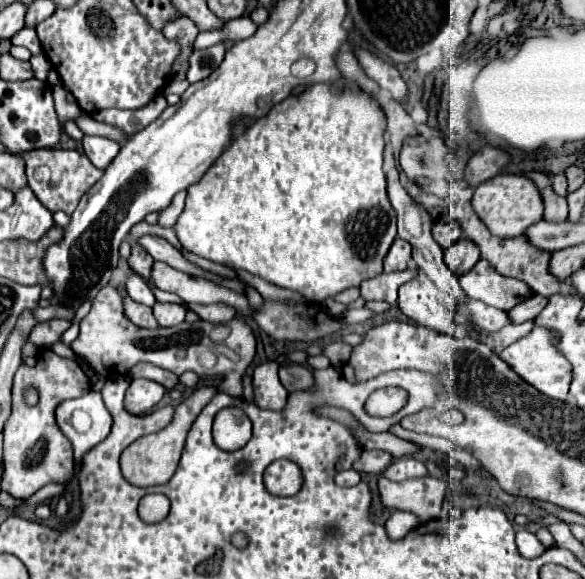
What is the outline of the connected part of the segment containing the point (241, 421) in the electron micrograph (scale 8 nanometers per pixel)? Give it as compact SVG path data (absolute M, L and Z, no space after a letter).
M229 406L216 414L212 434L222 450L238 450L252 436L252 422L240 406Z

